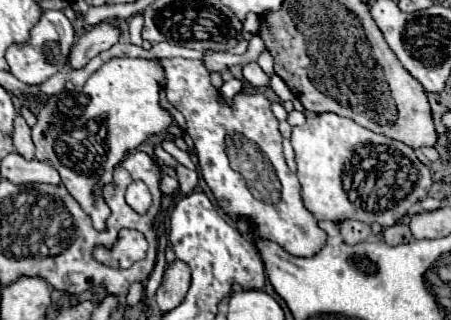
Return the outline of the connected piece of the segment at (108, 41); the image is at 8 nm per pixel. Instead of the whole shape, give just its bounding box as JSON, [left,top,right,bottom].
[69,23,121,69]

